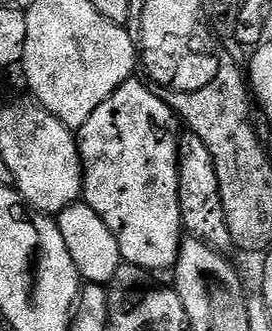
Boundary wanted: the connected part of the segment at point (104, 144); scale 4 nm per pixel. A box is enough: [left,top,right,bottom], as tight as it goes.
[76,78,183,274]

